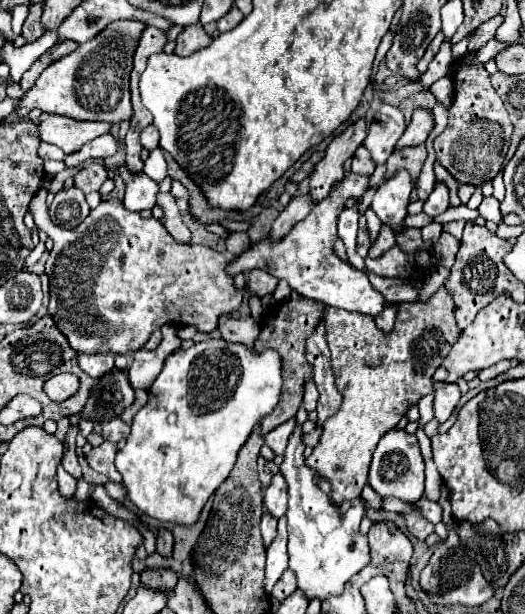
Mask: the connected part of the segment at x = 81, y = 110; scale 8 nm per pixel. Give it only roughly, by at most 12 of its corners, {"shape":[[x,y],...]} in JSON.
{"shape":[[140,20],[50,64],[16,110],[130,122]]}

